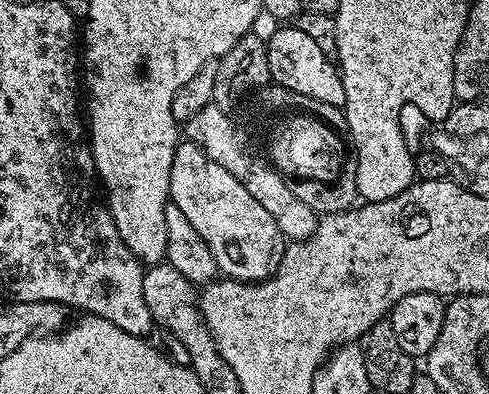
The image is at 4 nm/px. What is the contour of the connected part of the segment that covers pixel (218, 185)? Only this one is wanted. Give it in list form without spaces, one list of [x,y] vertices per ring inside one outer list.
[[[188,141],[178,142],[175,149],[175,157],[171,161],[171,185],[169,186],[169,198],[172,203],[179,205],[191,221],[191,226],[195,228],[195,233],[207,241],[207,249],[211,249],[211,257],[215,257],[218,272],[222,276],[231,279],[240,279],[242,283],[259,283],[263,279],[269,279],[275,273],[279,265],[281,255],[285,252],[287,243],[281,234],[281,230],[275,225],[275,220],[271,218],[271,213],[223,169],[223,165],[215,165],[207,153],[199,145]]]

